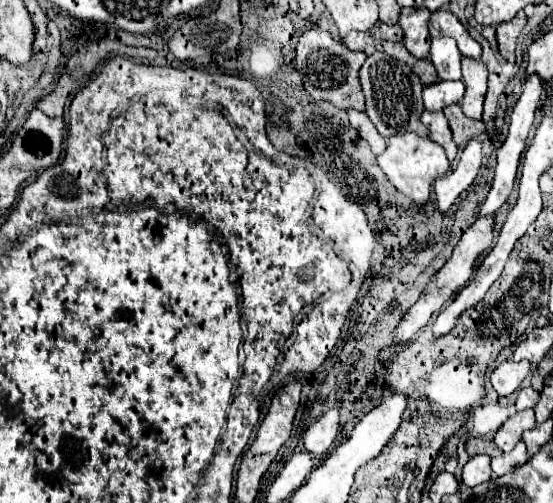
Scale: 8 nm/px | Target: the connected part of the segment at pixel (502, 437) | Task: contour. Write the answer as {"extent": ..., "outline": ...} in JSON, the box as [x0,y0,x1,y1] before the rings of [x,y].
{"extent":[494,409,536,451],"outline":[[[534,409],[528,411],[520,411],[516,415],[512,415],[494,435],[494,443],[502,449],[502,451],[512,451],[516,447],[516,443],[522,439],[522,433],[532,429],[536,425],[534,421]]]}

